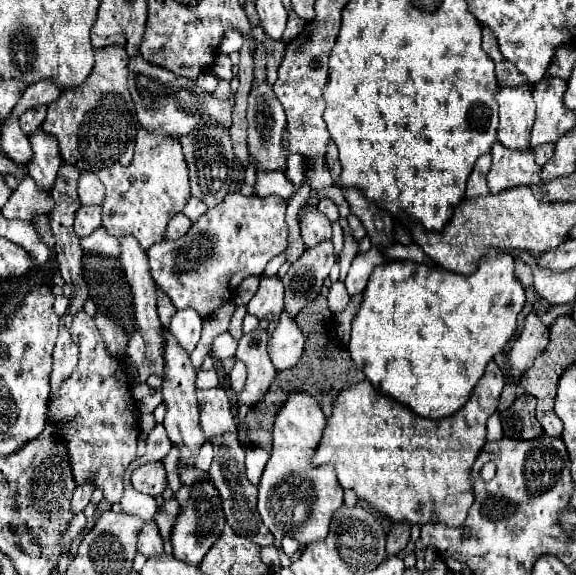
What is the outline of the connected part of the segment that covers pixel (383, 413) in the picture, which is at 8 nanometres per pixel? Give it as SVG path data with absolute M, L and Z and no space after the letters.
M495 361L487 363L483 377L477 381L469 401L449 417L431 421L419 415L413 415L407 405L395 403L391 397L385 397L373 389L369 381L357 383L355 387L345 387L333 401L333 413L327 419L323 437L315 455L313 465L333 465L337 479L343 489L353 489L359 499L371 503L377 511L387 515L391 521L407 523L429 523L443 521L447 525L463 525L469 507L473 505L469 471L485 445L485 423L497 409L497 397L505 387L505 377Z

